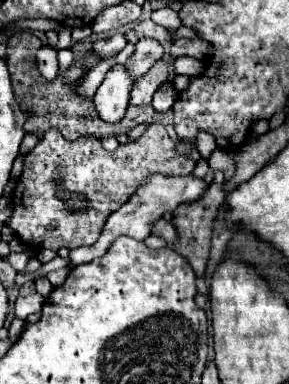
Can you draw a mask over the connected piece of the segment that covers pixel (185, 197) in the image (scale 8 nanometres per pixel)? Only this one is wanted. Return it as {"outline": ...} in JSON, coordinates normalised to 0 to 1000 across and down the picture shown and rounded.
{"outline":[[[526,456],[526,461],[512,461],[512,471],[498,471],[498,482],[484,487],[484,497],[471,497],[450,513],[450,523],[436,523],[401,555],[388,555],[388,565],[360,586],[360,602],[353,602],[346,622],[325,638],[298,638],[298,643],[242,654],[242,685],[263,695],[263,690],[304,685],[304,680],[318,680],[332,669],[353,669],[374,654],[374,643],[388,638],[388,628],[401,628],[422,612],[464,617],[478,628],[498,628],[519,612],[526,581],[540,570],[554,570],[567,549],[602,549],[623,529],[685,518],[706,497],[713,497],[706,471],[678,466],[664,456],[651,456],[651,461],[567,461],[567,456]]]}

